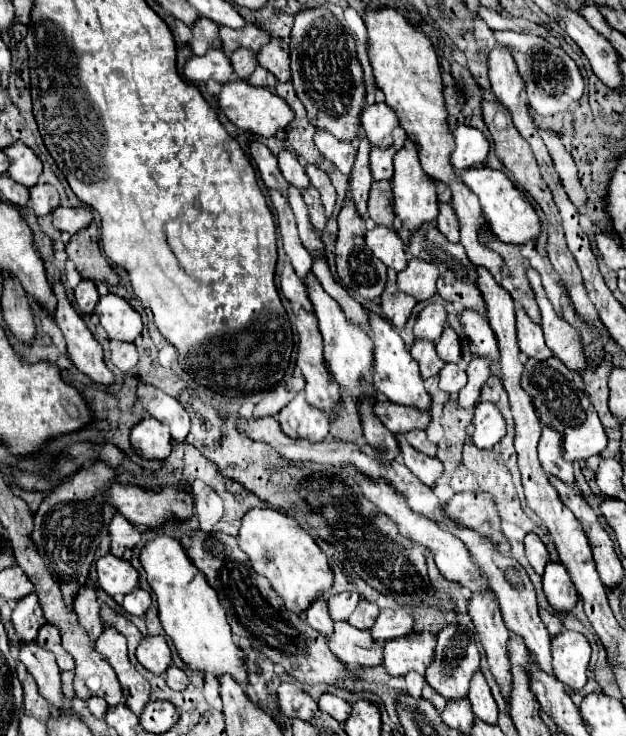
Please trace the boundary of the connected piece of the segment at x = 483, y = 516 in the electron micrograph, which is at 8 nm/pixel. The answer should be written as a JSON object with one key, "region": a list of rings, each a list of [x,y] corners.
{"region":[[[456,493],[454,499],[446,505],[446,515],[456,517],[458,523],[474,531],[482,531],[482,535],[490,535],[490,539],[502,547],[504,555],[510,553],[510,543],[502,535],[496,501],[490,493]]]}

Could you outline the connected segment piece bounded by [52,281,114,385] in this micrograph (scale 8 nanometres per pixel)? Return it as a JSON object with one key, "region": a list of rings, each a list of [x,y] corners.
{"region":[[[56,281],[52,285],[52,291],[58,299],[54,321],[64,333],[70,361],[78,367],[78,371],[82,371],[96,383],[102,383],[102,385],[114,383],[114,375],[108,371],[108,367],[104,363],[100,343],[92,337],[92,333],[88,331],[82,317],[70,305],[62,281]]]}

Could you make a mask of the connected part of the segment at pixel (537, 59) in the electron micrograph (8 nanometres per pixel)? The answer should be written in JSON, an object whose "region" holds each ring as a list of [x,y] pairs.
{"region":[[[494,31],[496,41],[510,47],[518,71],[526,83],[528,105],[538,115],[556,115],[568,111],[572,103],[576,103],[584,93],[584,79],[578,65],[568,57],[568,53],[560,47],[554,47],[550,41],[532,35],[532,33],[514,33],[514,31]]]}

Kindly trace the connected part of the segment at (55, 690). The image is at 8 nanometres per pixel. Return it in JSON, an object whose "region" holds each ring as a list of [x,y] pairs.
{"region":[[[24,641],[20,643],[20,653],[18,653],[20,663],[28,669],[28,673],[36,679],[40,687],[40,695],[54,707],[58,709],[70,709],[70,703],[64,699],[60,691],[60,669],[56,665],[56,659],[50,651],[42,649],[34,641]]]}

